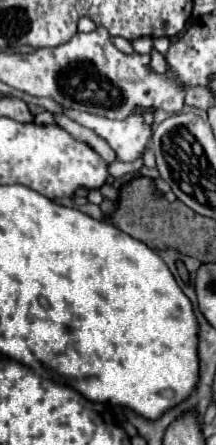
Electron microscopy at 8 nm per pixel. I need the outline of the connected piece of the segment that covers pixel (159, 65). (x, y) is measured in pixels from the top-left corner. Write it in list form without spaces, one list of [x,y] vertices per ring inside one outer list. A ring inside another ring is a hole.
[[[153,51],[153,55],[151,55],[149,69],[153,69],[155,73],[161,73],[163,77],[169,77],[169,65],[167,65],[167,61],[163,59],[163,55],[157,53],[157,51]]]

